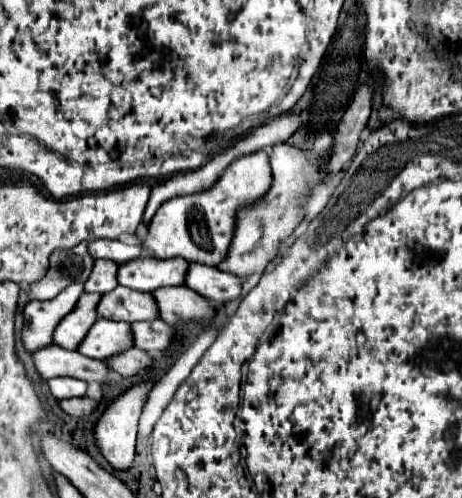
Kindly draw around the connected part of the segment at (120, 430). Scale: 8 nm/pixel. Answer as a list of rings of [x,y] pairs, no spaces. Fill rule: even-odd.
[[[143,383],[143,385],[137,385],[133,389],[129,389],[127,393],[123,393],[119,399],[115,399],[107,411],[101,415],[101,419],[97,421],[95,425],[95,439],[97,439],[97,445],[103,453],[103,457],[115,467],[115,469],[129,469],[131,467],[131,461],[135,457],[135,437],[137,437],[137,423],[139,423],[139,417],[141,417],[141,411],[143,411],[143,405],[147,401],[147,395],[151,391],[153,383]]]

